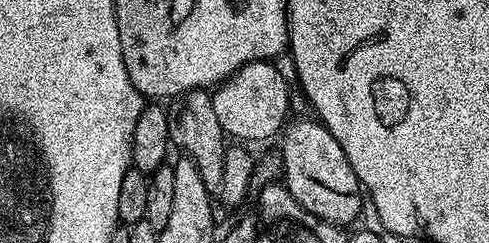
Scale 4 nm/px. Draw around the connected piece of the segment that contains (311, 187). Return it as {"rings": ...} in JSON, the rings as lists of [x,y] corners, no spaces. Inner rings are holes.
{"rings":[[[295,121],[282,130],[283,157],[281,156],[281,177],[287,190],[317,219],[328,221],[340,227],[354,226],[359,212],[365,205],[365,193],[359,184],[353,167],[349,167],[349,159],[345,159],[345,151],[341,151],[341,143],[333,139],[333,135],[325,128],[322,121]]]}

